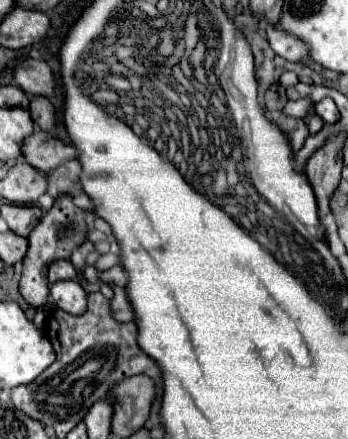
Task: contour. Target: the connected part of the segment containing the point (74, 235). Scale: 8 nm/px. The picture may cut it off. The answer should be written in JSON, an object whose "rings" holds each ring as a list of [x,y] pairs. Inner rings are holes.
{"rings":[[[61,195],[53,209],[47,211],[43,215],[43,219],[39,221],[39,225],[33,229],[33,233],[29,235],[29,251],[25,255],[25,263],[23,263],[23,277],[19,281],[19,291],[23,295],[23,299],[33,305],[35,309],[45,307],[47,303],[47,267],[57,261],[57,259],[69,259],[71,251],[81,245],[81,241],[87,239],[87,223],[85,223],[85,211],[77,209],[71,203],[71,197]]]}

